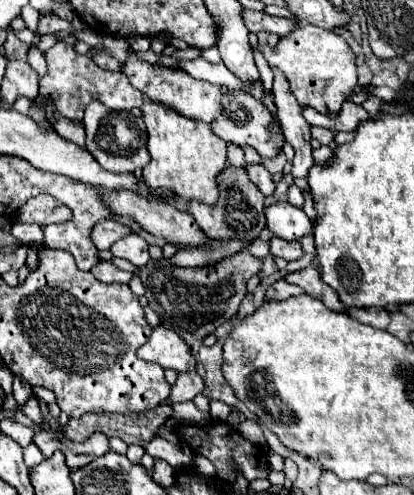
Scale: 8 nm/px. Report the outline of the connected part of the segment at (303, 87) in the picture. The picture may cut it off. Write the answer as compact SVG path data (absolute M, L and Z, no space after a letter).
M315 25L297 27L295 33L281 37L275 47L261 47L261 53L269 65L285 71L291 83L291 91L301 107L315 107L319 113L339 111L345 97L357 85L355 53L347 41L333 31L319 29Z

